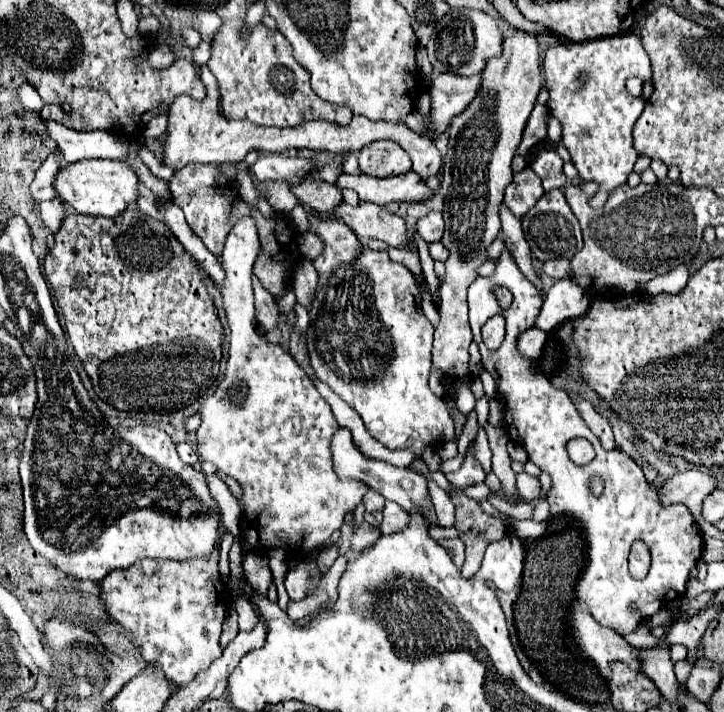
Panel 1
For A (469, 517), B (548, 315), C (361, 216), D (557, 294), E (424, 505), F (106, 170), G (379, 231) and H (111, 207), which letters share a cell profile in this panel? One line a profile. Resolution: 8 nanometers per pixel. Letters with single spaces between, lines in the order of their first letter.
A
B D
C G
E
F H

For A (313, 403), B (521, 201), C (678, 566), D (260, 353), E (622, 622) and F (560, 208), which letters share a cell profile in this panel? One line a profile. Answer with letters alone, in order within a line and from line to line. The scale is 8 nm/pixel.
A D
B
C E
F

